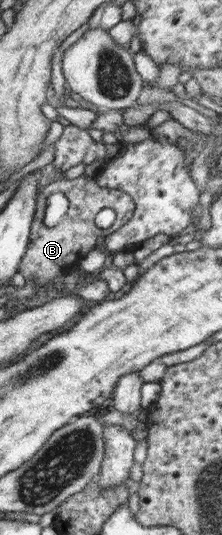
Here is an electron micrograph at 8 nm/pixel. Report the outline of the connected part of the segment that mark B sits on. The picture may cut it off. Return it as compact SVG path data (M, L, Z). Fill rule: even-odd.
M83 174L78 177L59 177L55 182L51 182L45 186L41 193L37 196L37 206L30 230L29 244L24 255L20 270L26 280L33 280L39 286L45 286L47 282L51 282L53 278L61 276L67 272L67 268L71 268L73 264L77 264L79 256L85 256L89 250L93 250L97 246L97 238L99 236L106 237L113 234L113 230L119 230L123 224L133 216L135 205L131 196L119 189L112 189L99 185L95 178L91 178L89 174ZM61 192L69 201L69 208L61 220L61 222L53 228L47 228L44 224L45 207L47 199L51 194ZM103 208L113 208L116 213L114 227L109 229L101 229L95 225L95 216ZM83 250L83 254L81 254Z

